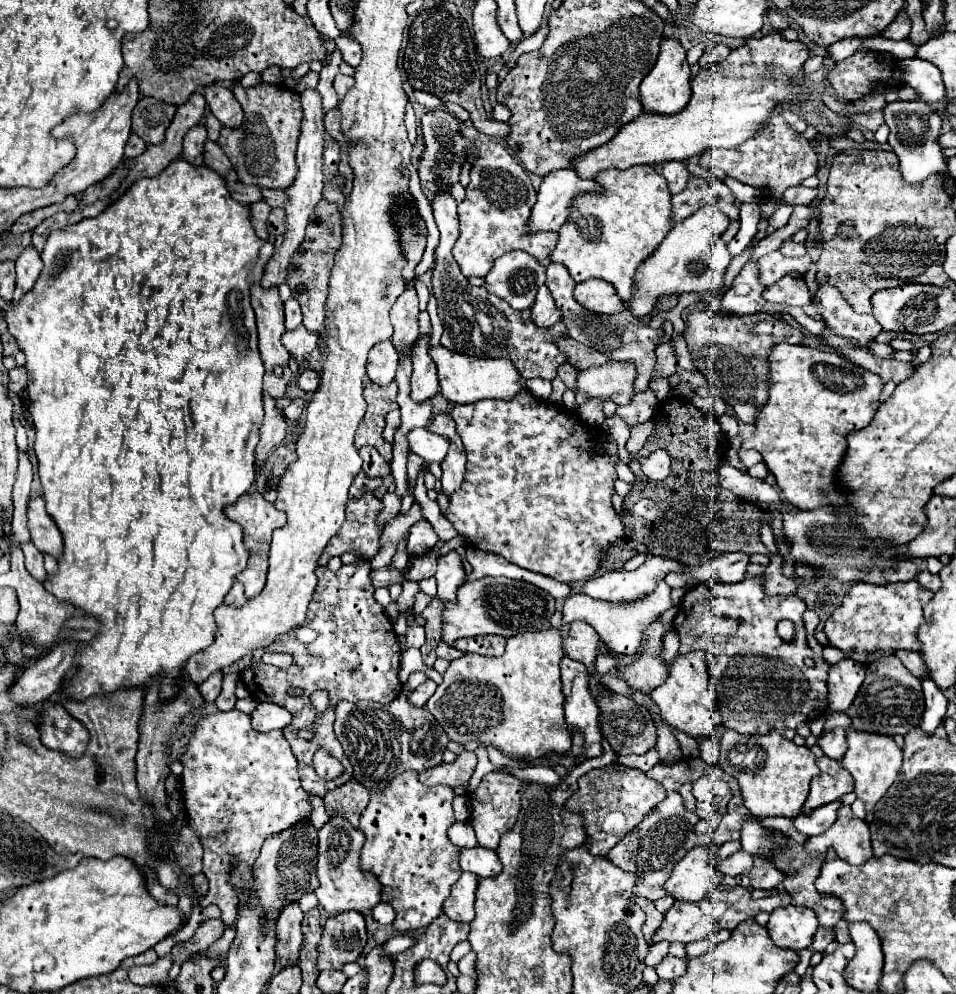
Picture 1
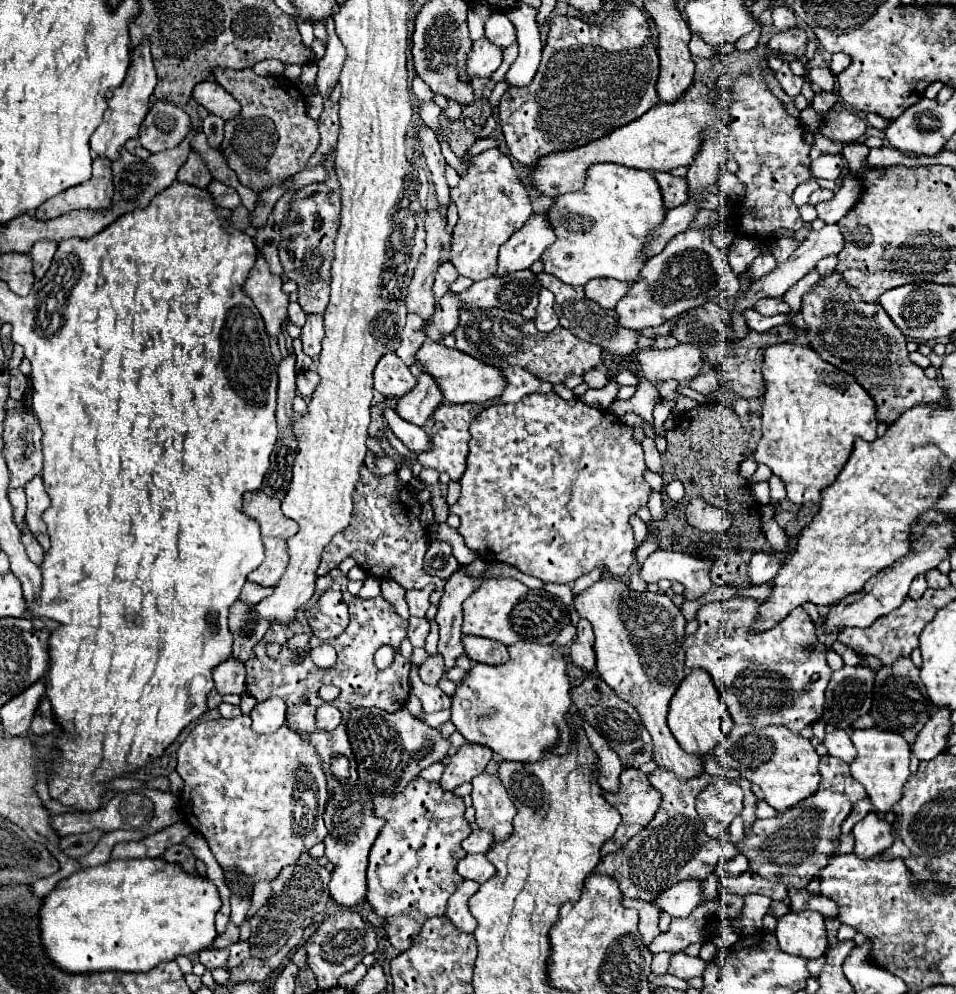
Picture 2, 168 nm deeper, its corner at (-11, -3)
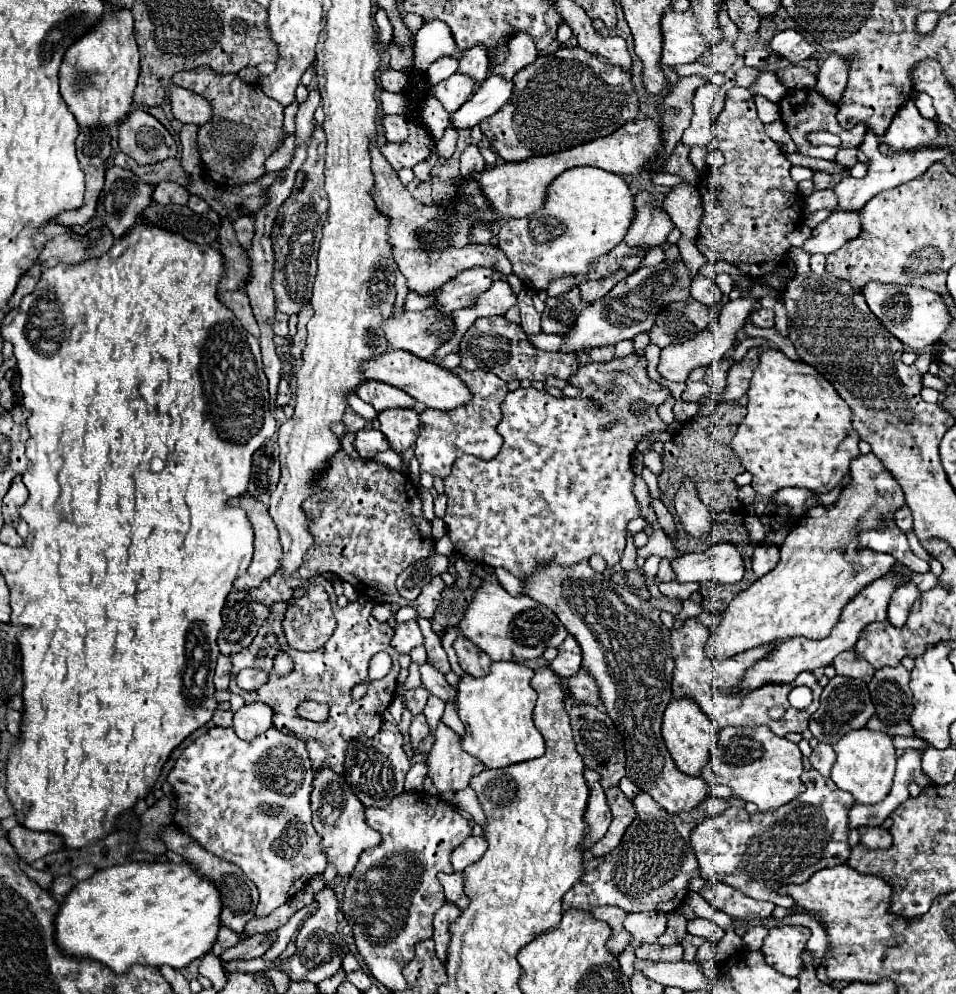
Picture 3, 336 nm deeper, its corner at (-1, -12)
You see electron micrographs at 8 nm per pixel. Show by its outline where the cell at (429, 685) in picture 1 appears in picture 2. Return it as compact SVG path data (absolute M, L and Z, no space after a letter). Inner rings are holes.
M412 667L412 671L410 671L410 687L412 687L412 693L422 701L422 711L424 713L450 709L452 699L438 685L422 683L420 677L418 677L418 667Z

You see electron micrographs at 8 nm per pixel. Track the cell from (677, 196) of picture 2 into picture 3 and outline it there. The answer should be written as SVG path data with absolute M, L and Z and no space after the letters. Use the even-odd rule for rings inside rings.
M642 190L636 194L636 218L624 238L630 246L658 246L664 244L668 234L674 230L674 222L664 212L660 200L656 200L650 192Z

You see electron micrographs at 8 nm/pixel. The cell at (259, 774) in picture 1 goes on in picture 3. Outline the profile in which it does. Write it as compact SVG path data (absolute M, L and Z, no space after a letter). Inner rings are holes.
M210 728L186 746L168 774L168 782L176 792L178 810L174 824L190 834L204 850L218 858L234 862L256 884L259 892L258 918L268 916L278 906L288 902L298 888L326 868L326 856L318 848L318 834L312 826L310 794L312 768L306 746L292 734L282 734L276 728L266 730L252 742L240 740L232 728Z

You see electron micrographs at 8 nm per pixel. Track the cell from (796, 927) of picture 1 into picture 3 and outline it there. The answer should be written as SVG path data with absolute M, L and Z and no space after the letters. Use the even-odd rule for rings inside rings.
M774 926L760 950L772 968L786 976L798 976L804 966L802 952L810 936L810 930L804 926Z

